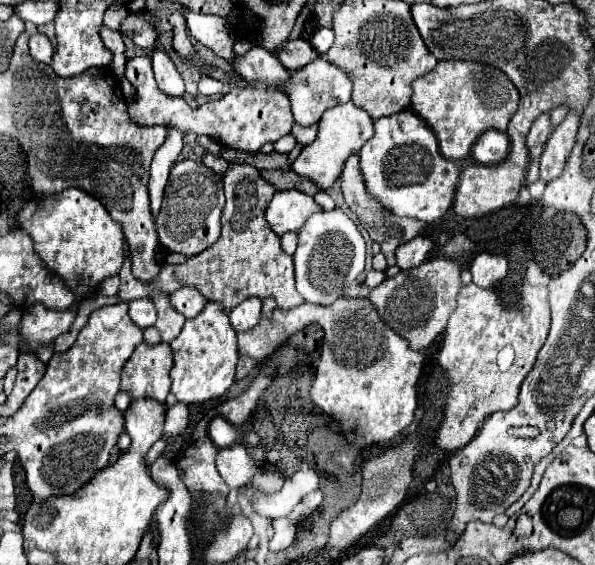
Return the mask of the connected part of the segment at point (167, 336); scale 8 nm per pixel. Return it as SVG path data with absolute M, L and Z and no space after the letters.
M159 296L155 300L155 306L157 306L157 312L159 312L159 320L155 322L155 328L161 332L161 342L171 344L179 336L183 322L185 322L185 316L171 308L167 296Z

